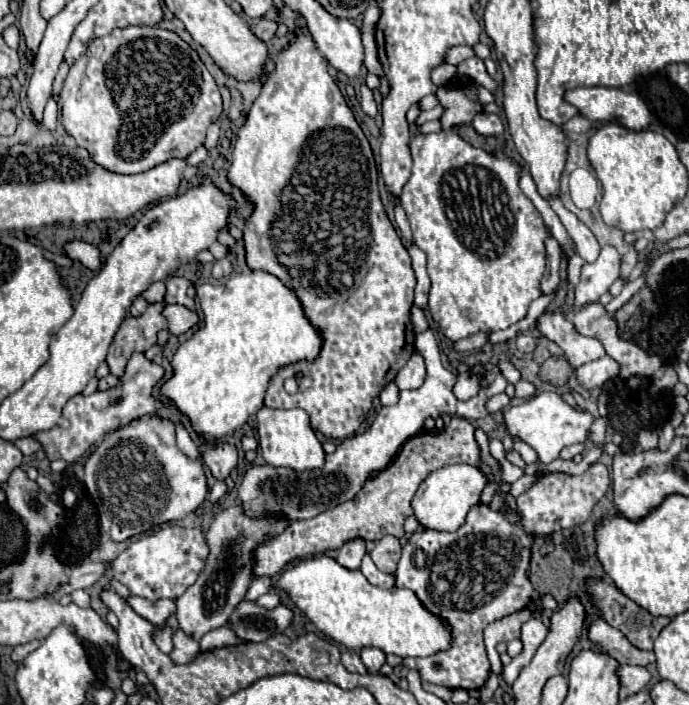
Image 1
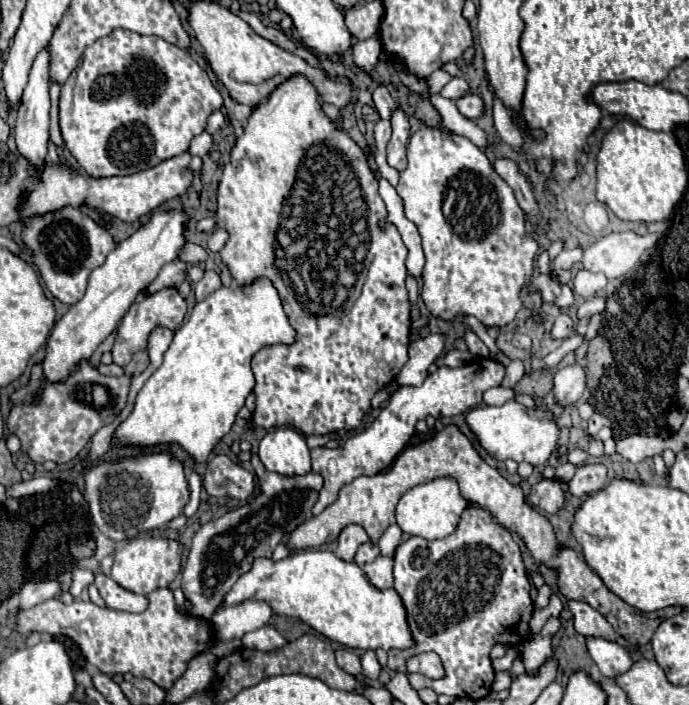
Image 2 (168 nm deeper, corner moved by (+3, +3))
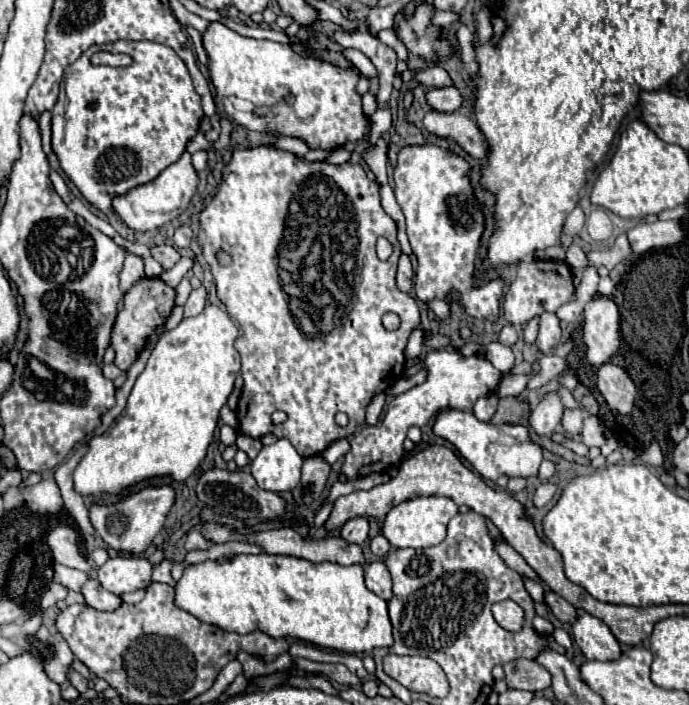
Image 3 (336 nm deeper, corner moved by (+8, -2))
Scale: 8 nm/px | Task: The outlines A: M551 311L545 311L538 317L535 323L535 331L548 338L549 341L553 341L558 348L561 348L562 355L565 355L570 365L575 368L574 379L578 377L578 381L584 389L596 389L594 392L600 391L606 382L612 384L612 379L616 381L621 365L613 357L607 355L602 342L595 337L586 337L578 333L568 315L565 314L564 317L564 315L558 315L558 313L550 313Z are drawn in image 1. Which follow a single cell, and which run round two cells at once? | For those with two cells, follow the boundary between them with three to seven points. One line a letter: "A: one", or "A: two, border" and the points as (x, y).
A: two, border (606, 355), (589, 360), (575, 368)

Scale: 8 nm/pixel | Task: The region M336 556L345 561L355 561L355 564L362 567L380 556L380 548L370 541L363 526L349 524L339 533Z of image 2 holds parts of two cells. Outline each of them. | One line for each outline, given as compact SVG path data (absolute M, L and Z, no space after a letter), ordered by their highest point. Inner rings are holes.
M349 524L339 533L336 556L351 562L353 557L355 557L355 552L359 549L359 545L369 541L370 538L363 526L360 526L360 524Z
M369 541L359 545L359 549L355 552L353 561L355 561L355 564L362 567L364 564L368 564L368 562L375 560L377 556L380 556L380 548L378 547L378 544Z

